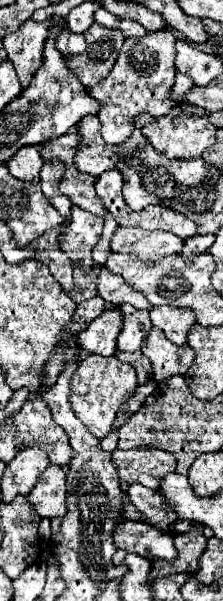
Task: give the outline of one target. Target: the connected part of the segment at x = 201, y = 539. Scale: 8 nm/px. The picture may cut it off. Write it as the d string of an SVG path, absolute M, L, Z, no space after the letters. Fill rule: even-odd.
M193 522L193 526L183 532L175 534L175 550L177 558L173 562L165 560L153 560L151 574L149 574L149 584L155 580L155 576L169 576L175 572L185 572L185 574L195 574L199 570L199 558L203 554L203 548L207 546L207 538L203 536L203 524Z

